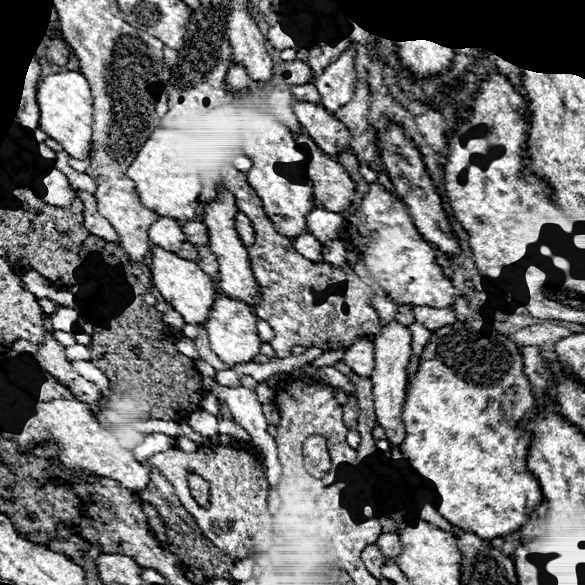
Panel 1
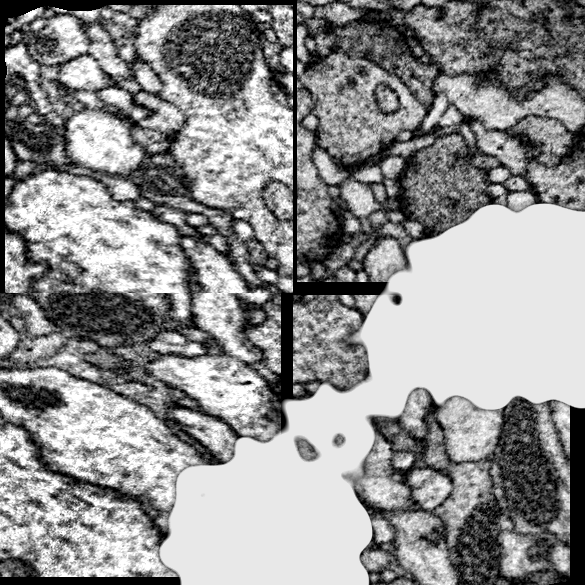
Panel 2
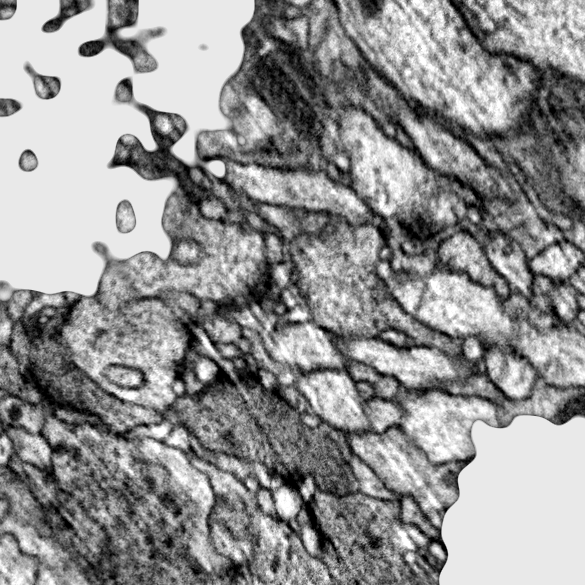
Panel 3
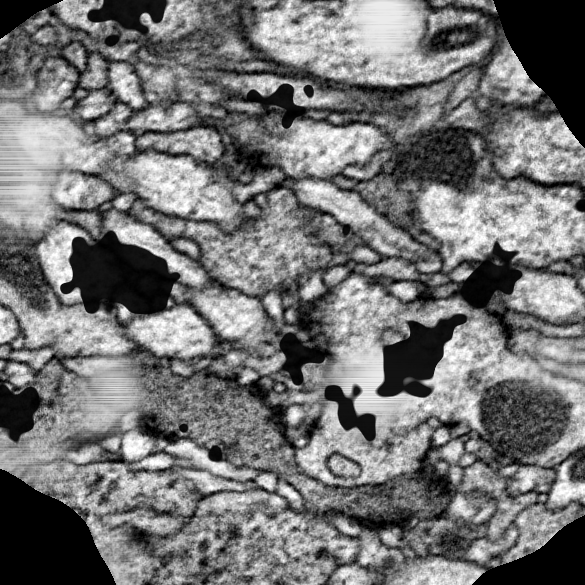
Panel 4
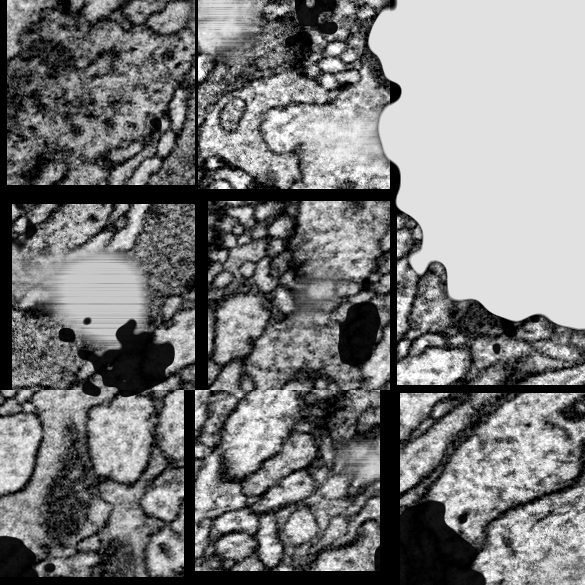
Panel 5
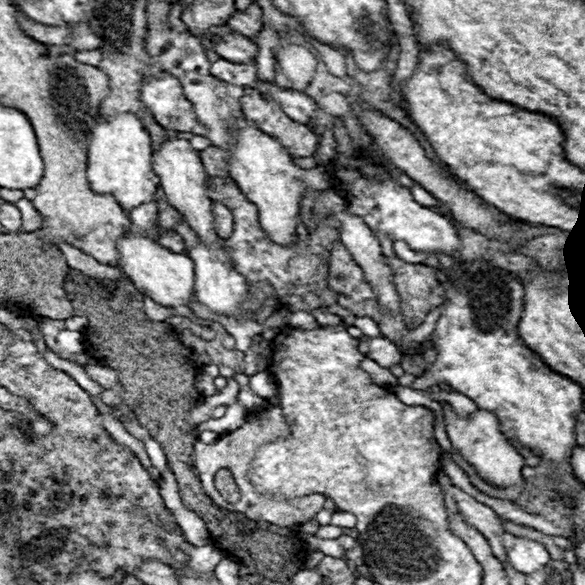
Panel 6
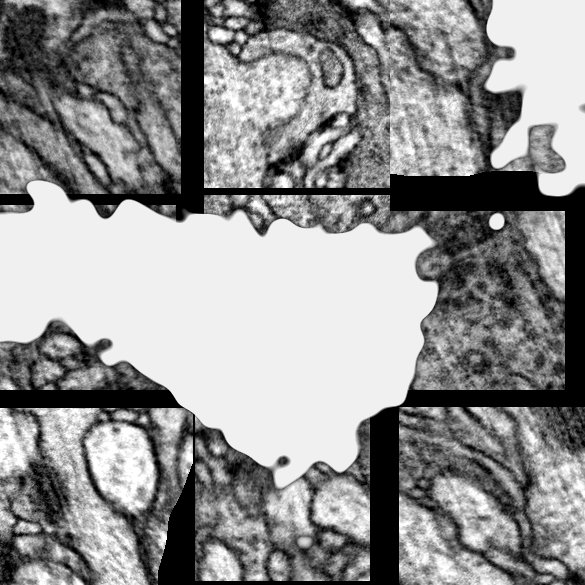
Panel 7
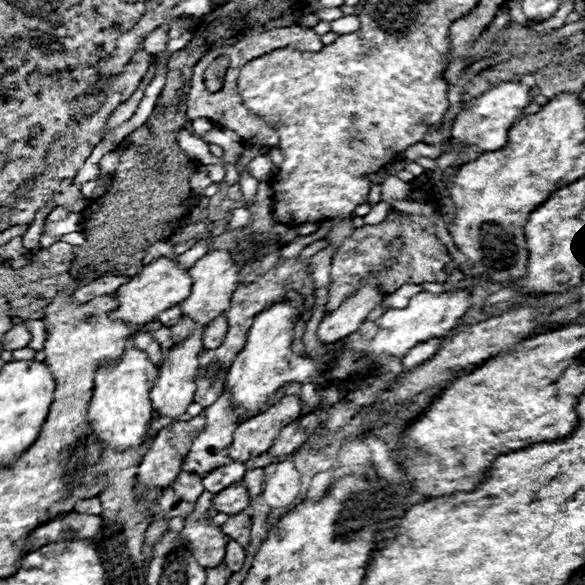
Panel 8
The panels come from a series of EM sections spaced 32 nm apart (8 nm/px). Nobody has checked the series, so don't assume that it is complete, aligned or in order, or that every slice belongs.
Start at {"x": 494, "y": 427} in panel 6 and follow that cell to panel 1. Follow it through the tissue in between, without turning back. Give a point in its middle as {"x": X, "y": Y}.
{"x": 427, "y": 557}

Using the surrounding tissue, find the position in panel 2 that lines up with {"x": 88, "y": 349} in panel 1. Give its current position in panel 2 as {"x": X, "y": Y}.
{"x": 491, "y": 182}

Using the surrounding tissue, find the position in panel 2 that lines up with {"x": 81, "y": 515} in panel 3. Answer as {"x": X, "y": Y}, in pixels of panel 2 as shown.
{"x": 506, "y": 4}

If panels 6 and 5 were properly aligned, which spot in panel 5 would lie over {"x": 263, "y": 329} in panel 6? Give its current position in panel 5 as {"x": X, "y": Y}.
{"x": 282, "y": 281}

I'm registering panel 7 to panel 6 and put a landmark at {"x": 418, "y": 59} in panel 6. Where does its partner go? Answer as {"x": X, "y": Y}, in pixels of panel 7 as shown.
{"x": 471, "y": 81}

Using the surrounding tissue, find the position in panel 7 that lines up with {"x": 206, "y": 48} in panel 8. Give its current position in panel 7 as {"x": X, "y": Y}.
{"x": 342, "y": 41}

